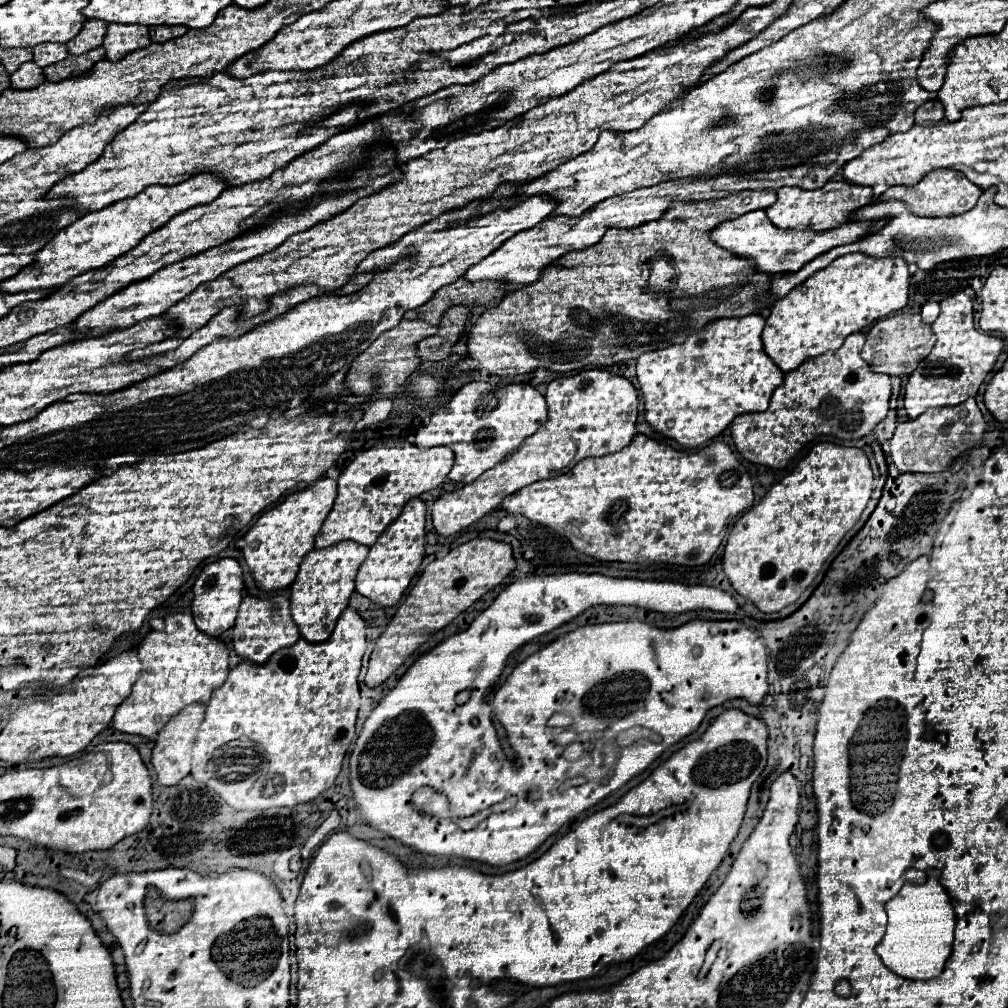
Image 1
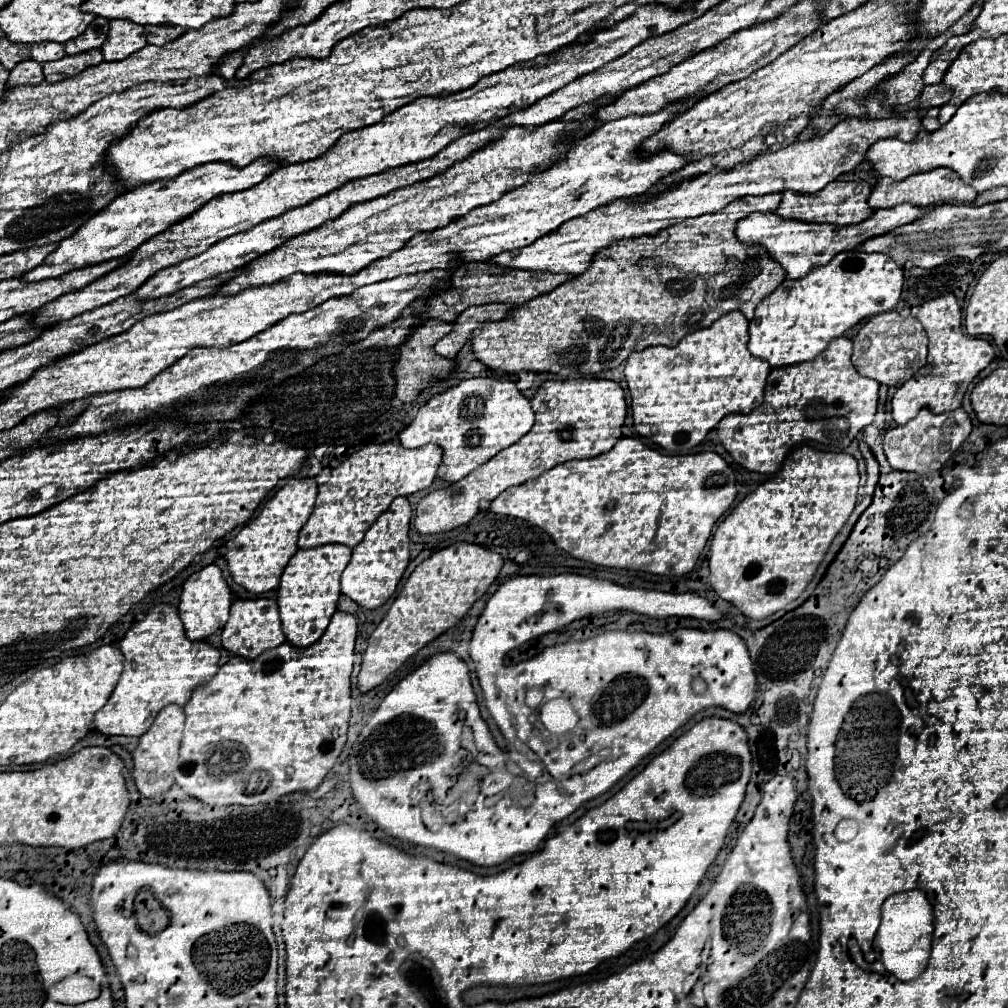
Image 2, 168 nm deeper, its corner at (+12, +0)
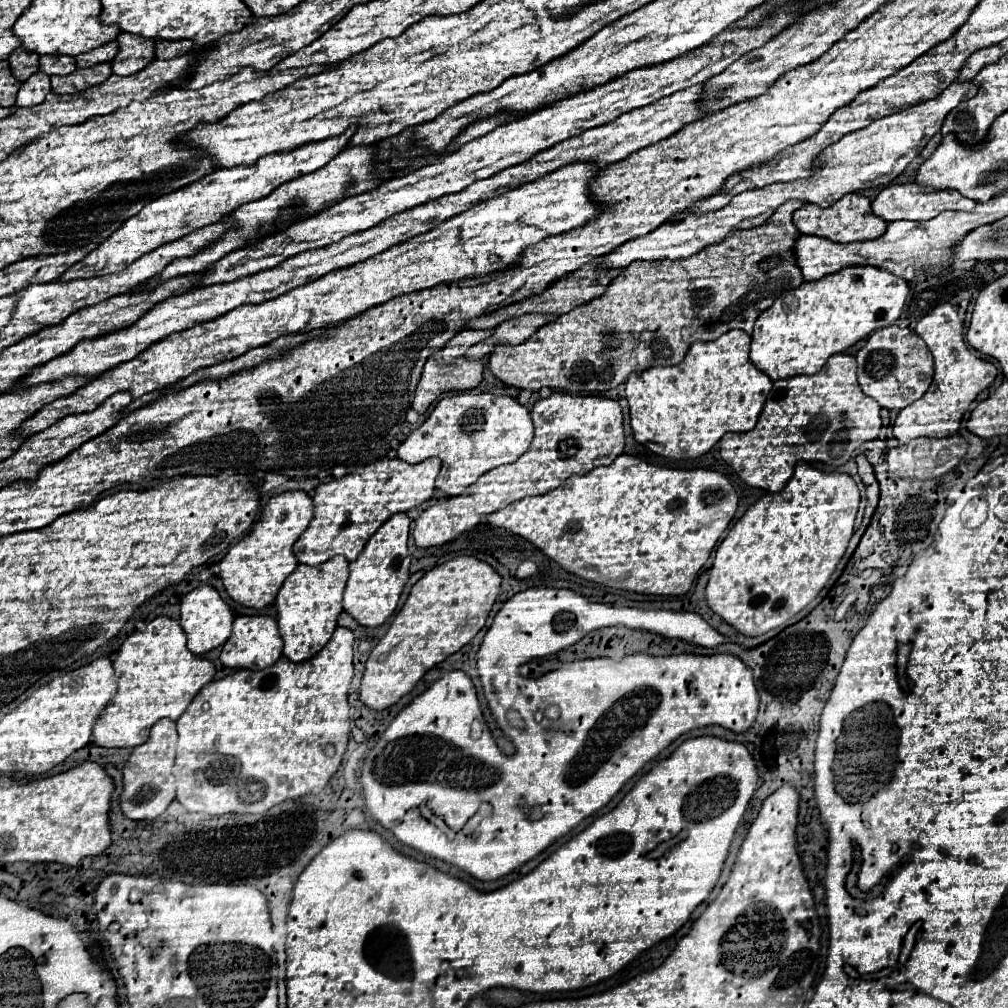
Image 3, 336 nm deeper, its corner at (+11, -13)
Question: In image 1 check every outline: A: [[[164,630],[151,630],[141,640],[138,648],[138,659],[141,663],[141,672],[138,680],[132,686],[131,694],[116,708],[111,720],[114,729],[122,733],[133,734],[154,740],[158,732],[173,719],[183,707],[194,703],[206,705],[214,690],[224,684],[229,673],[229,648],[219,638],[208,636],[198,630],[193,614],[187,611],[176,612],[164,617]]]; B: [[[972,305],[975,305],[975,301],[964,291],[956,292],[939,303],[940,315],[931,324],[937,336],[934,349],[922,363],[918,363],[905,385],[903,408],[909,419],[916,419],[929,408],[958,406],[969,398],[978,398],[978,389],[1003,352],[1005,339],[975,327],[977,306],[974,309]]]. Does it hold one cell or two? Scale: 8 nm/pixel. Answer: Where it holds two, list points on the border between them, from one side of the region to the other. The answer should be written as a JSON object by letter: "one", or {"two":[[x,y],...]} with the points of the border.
{"A":"one","B":"one"}

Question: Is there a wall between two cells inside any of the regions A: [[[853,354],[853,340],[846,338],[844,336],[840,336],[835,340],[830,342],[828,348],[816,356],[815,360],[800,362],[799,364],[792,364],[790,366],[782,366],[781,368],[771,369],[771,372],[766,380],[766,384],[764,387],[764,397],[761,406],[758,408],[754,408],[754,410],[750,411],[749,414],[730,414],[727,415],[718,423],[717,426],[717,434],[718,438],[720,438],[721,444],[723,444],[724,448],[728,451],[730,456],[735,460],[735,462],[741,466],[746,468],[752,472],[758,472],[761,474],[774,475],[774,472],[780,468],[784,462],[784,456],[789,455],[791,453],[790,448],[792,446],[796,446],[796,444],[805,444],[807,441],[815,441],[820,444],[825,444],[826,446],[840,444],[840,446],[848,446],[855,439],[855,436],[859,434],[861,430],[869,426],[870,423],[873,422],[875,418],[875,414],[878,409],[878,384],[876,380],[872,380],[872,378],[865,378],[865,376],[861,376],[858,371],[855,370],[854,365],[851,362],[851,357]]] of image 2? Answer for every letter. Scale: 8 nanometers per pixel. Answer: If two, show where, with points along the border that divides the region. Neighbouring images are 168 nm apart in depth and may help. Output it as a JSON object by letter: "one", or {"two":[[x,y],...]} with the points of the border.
{"A":"one"}

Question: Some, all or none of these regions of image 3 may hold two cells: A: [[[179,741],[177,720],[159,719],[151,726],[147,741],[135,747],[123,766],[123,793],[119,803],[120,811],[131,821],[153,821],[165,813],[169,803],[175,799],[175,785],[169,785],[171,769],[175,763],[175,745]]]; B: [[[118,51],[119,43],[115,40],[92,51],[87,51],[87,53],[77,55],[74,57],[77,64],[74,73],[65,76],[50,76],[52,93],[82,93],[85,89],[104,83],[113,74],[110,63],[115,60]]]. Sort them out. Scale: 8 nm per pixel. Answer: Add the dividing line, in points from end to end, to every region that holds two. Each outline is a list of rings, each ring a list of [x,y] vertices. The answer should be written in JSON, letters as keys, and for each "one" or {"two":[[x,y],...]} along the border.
{"A":"one","B":{"two":[[109,64],[107,62],[98,62],[90,66],[77,68]]}}

